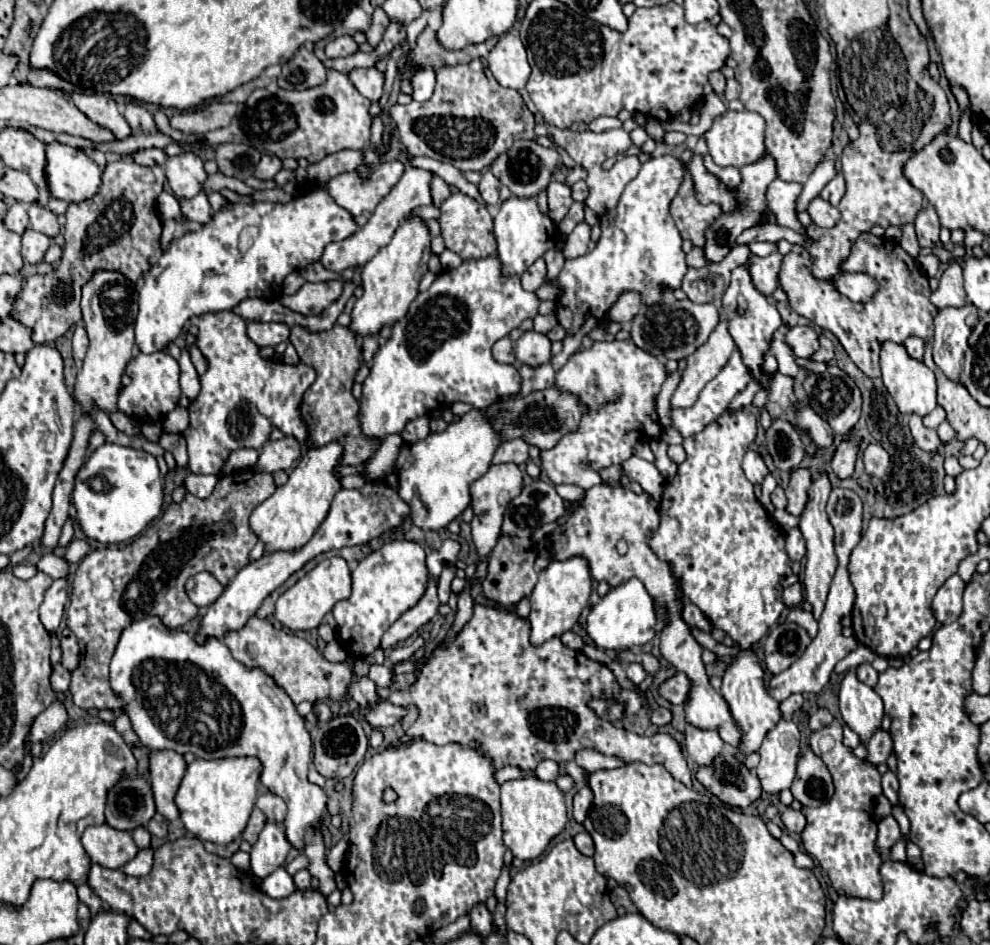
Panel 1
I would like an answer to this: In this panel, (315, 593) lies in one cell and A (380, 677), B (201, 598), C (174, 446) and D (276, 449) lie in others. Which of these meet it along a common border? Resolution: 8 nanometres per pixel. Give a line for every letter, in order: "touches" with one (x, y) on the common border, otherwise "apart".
A: apart
B: apart
C: apart
D: apart

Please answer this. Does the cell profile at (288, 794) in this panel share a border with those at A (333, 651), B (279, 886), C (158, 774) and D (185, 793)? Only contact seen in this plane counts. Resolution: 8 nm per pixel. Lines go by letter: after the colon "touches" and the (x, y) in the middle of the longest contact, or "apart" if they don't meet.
A: apart
B: apart
C: touches (168, 748)
D: touches (239, 756)

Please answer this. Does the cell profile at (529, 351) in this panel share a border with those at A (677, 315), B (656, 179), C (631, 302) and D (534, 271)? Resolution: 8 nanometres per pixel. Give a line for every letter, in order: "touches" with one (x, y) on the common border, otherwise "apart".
A: apart
B: touches (536, 365)
C: apart
D: apart

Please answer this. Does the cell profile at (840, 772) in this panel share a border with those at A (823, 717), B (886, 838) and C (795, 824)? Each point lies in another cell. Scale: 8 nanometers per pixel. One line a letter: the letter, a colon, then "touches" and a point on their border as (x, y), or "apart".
A: touches (823, 726)
B: touches (877, 840)
C: touches (805, 820)

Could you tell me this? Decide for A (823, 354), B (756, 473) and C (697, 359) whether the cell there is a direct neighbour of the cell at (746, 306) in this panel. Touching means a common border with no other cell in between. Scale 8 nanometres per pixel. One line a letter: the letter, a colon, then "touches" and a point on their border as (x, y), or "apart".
A: apart
B: apart
C: touches (729, 332)

